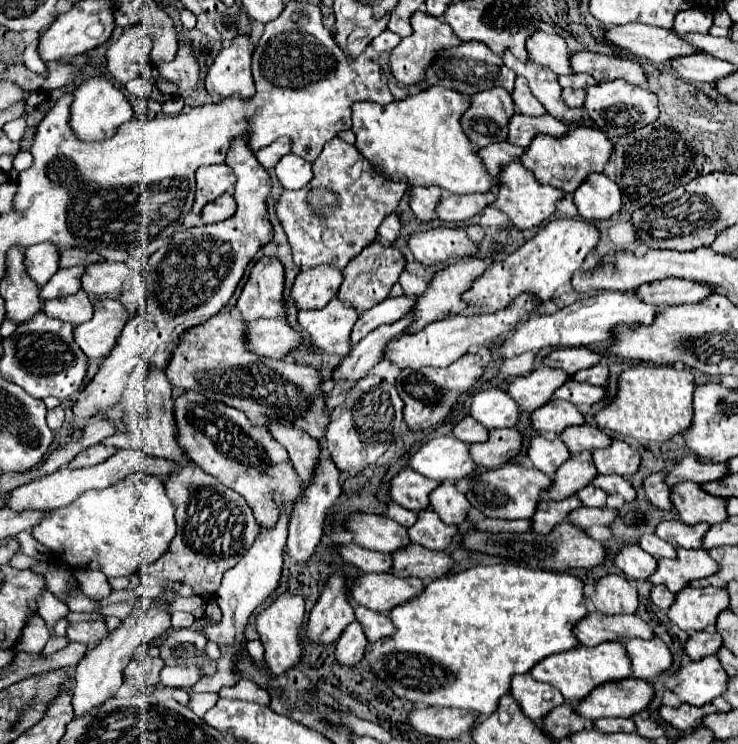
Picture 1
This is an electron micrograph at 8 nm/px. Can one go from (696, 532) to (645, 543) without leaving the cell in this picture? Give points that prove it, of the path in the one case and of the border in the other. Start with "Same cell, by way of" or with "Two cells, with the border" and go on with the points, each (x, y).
Two cells, with the border (654, 533), (659, 538), (661, 538), (661, 540), (665, 540), (665, 542), (670, 542), (675, 546)

